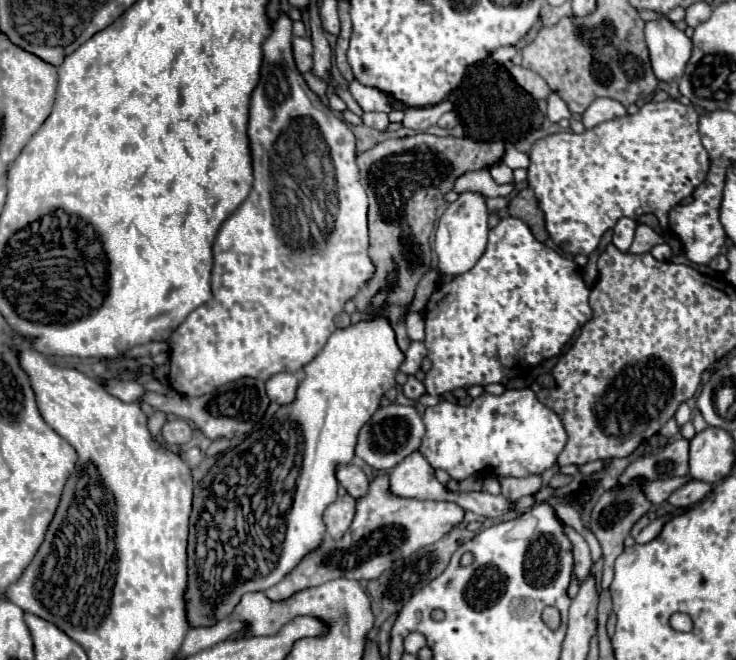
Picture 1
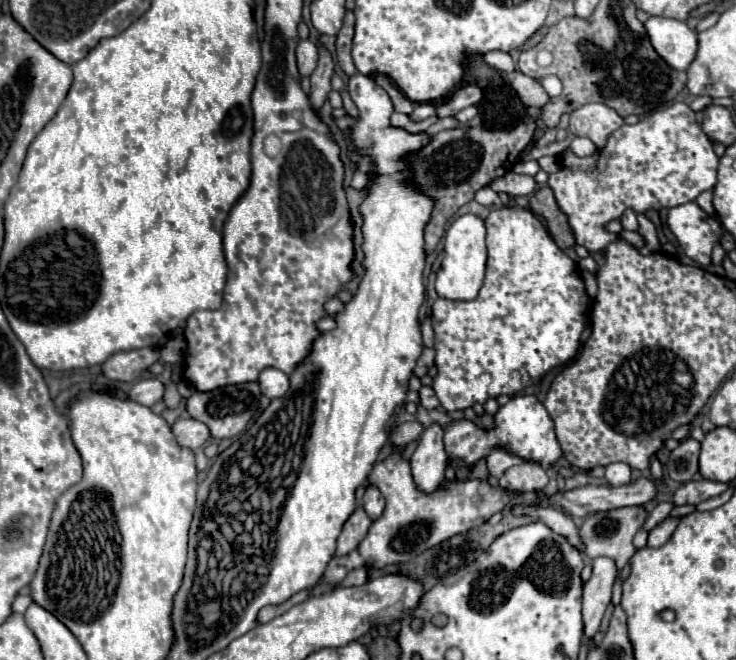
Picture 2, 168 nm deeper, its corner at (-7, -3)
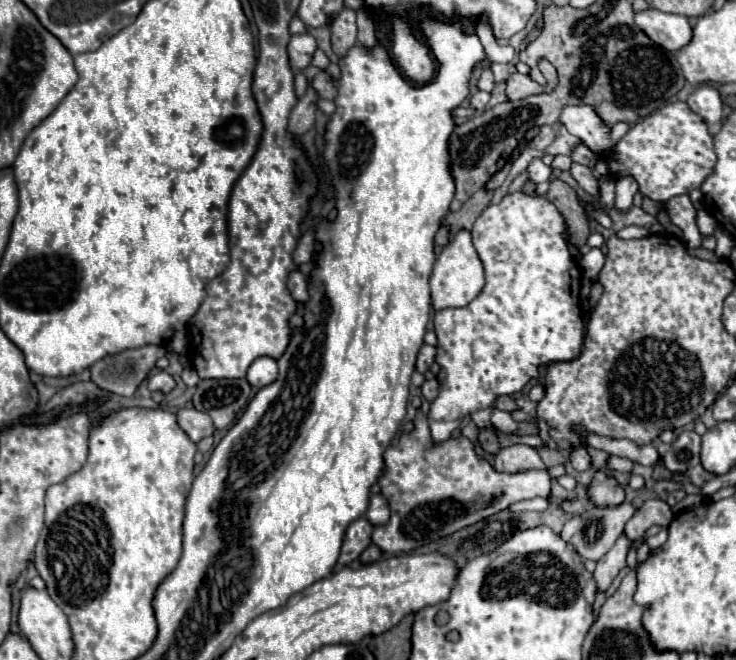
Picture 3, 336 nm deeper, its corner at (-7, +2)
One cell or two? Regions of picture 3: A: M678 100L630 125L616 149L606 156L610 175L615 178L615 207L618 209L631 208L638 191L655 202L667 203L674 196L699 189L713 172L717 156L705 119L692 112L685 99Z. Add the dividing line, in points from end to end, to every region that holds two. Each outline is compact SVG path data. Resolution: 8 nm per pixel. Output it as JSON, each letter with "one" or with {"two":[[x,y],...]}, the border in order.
{"A":{"two":[[615,178],[618,175],[629,174],[637,182],[638,190]]}}

